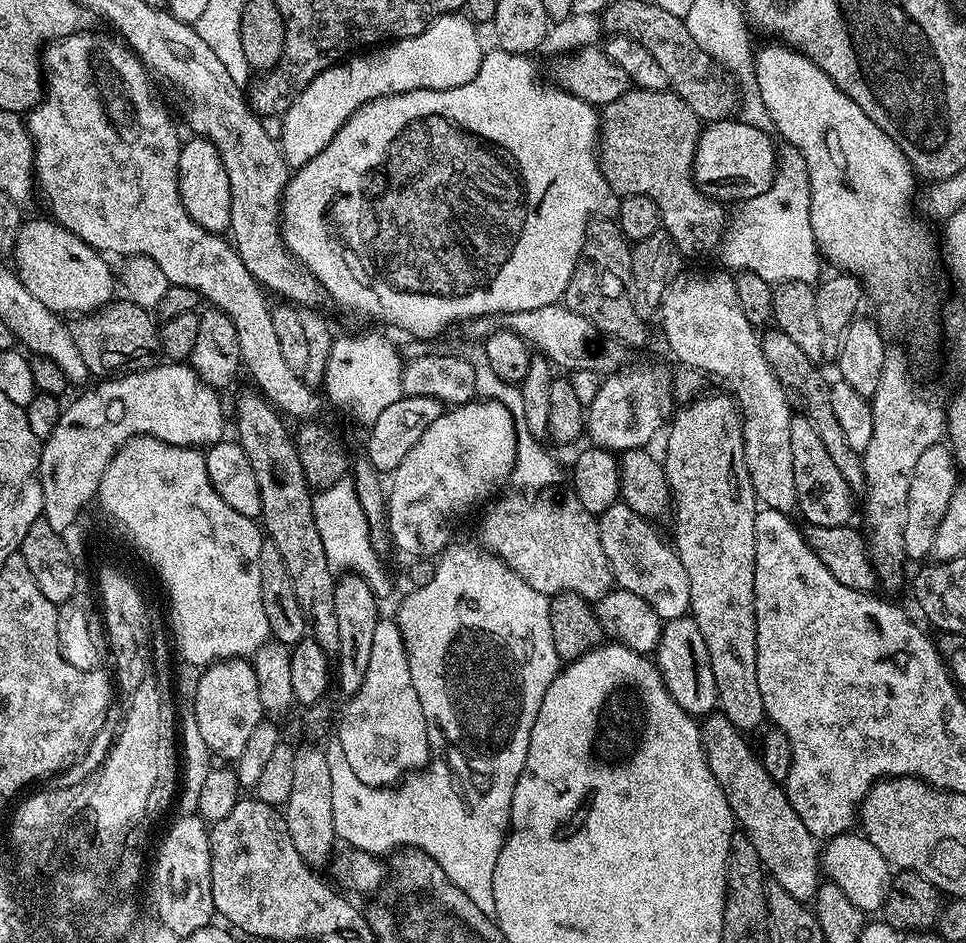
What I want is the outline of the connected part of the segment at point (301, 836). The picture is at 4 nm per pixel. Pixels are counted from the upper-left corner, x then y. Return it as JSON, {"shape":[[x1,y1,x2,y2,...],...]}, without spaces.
{"shape":[[304,742,304,745,296,748,290,798,282,805,282,811,286,826,290,830,290,838,294,838,294,850,302,854,302,858,309,866,327,865,334,855,338,837,334,830,334,798,330,782,330,762,328,753,323,747,320,748,312,742]]}

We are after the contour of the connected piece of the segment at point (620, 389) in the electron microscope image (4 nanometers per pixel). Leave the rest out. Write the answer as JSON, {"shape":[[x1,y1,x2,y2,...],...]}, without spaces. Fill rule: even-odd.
{"shape":[[654,367,624,370,607,375,597,397,586,406,585,433,593,447,608,451,647,447,660,426,672,399,672,380,659,376]]}

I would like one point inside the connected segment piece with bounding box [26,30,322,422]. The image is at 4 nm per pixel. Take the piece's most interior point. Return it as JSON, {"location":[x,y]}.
{"location":[106,152]}

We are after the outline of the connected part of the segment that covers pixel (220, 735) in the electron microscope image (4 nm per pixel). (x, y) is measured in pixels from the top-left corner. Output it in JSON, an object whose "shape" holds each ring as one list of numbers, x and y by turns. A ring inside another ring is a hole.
{"shape":[[237,658,235,660,217,660,214,664,209,664,200,673,200,681,198,682,197,696,193,700,194,714,197,716,198,729,200,735,203,737,203,741,206,742,206,746,209,748,213,757,219,758,221,756,221,761,224,762,236,762,239,756,242,754,242,750,246,747,246,742,250,739,250,734,253,733,254,729,260,721,265,719,266,713,262,702,260,701,260,695,258,694,258,678,256,677,256,672,252,669,251,663,247,659]]}

